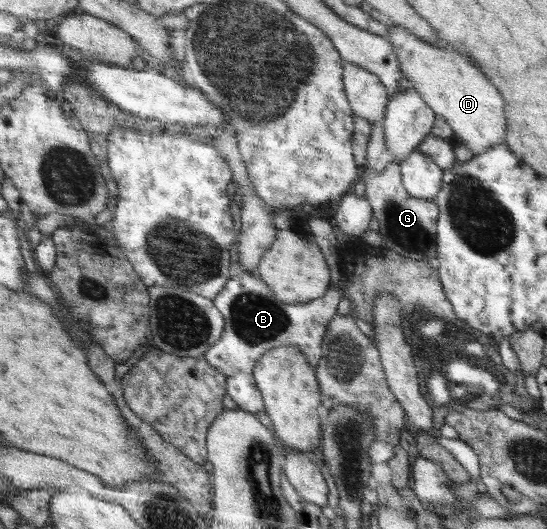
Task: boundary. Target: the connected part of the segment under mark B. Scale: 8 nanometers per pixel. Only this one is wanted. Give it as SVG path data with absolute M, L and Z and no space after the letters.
M245 272L241 276L235 276L231 281L226 282L222 293L212 300L214 306L225 319L225 328L222 336L207 350L205 359L207 364L216 368L228 379L227 396L231 406L253 413L265 412L265 400L262 398L262 391L258 389L254 378L254 369L257 362L271 349L280 346L293 345L300 348L306 354L311 366L317 366L322 358L322 343L325 341L326 329L330 325L330 319L337 314L339 302L344 291L341 287L331 287L324 297L314 301L303 303L285 303L278 299L274 290L263 281L255 272Z

